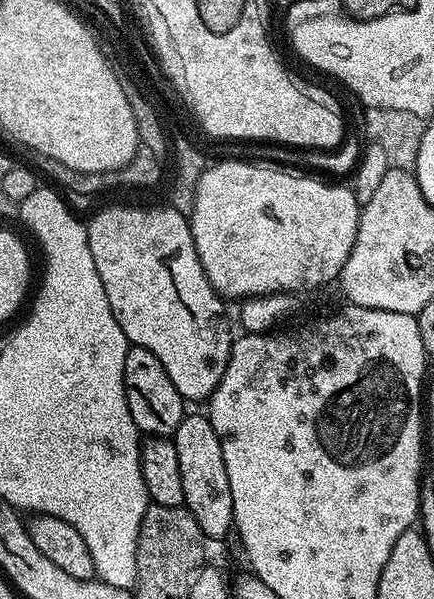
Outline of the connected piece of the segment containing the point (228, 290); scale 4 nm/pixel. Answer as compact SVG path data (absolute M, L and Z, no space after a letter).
M219 162L208 165L200 182L196 184L196 198L193 212L189 217L193 244L197 248L197 256L205 274L209 276L211 287L224 299L242 300L258 298L260 294L286 294L295 290L315 290L326 282L335 282L339 273L345 268L345 260L349 260L349 252L353 252L353 244L357 240L359 227L359 211L361 204L355 198L355 191L350 185L334 186L331 182L322 182L319 178L302 178L299 174L290 174L287 170L274 170L271 166L262 166L259 162Z

